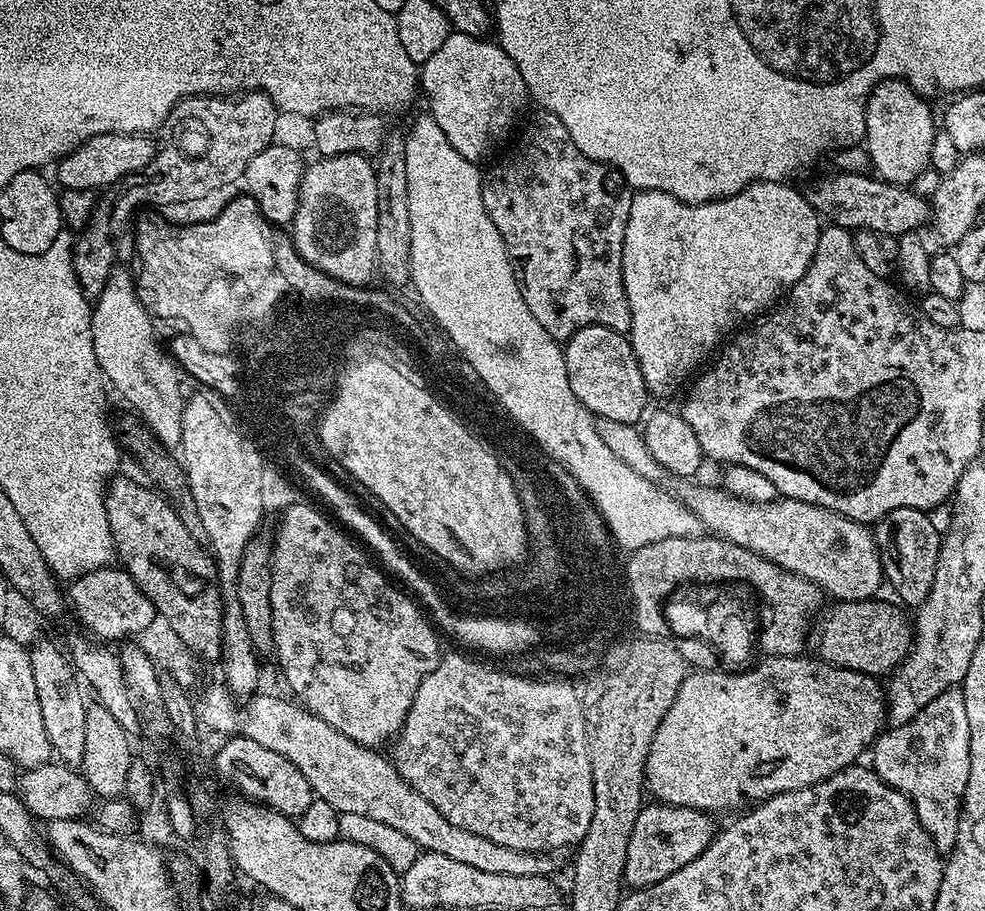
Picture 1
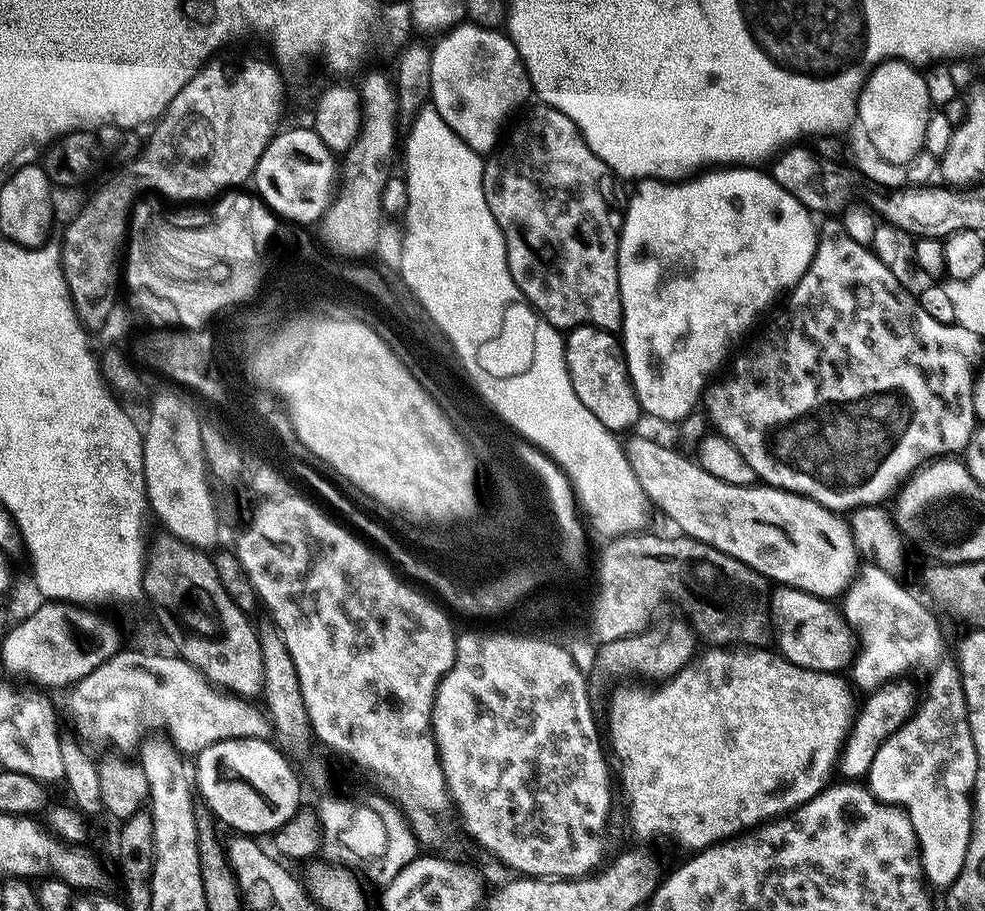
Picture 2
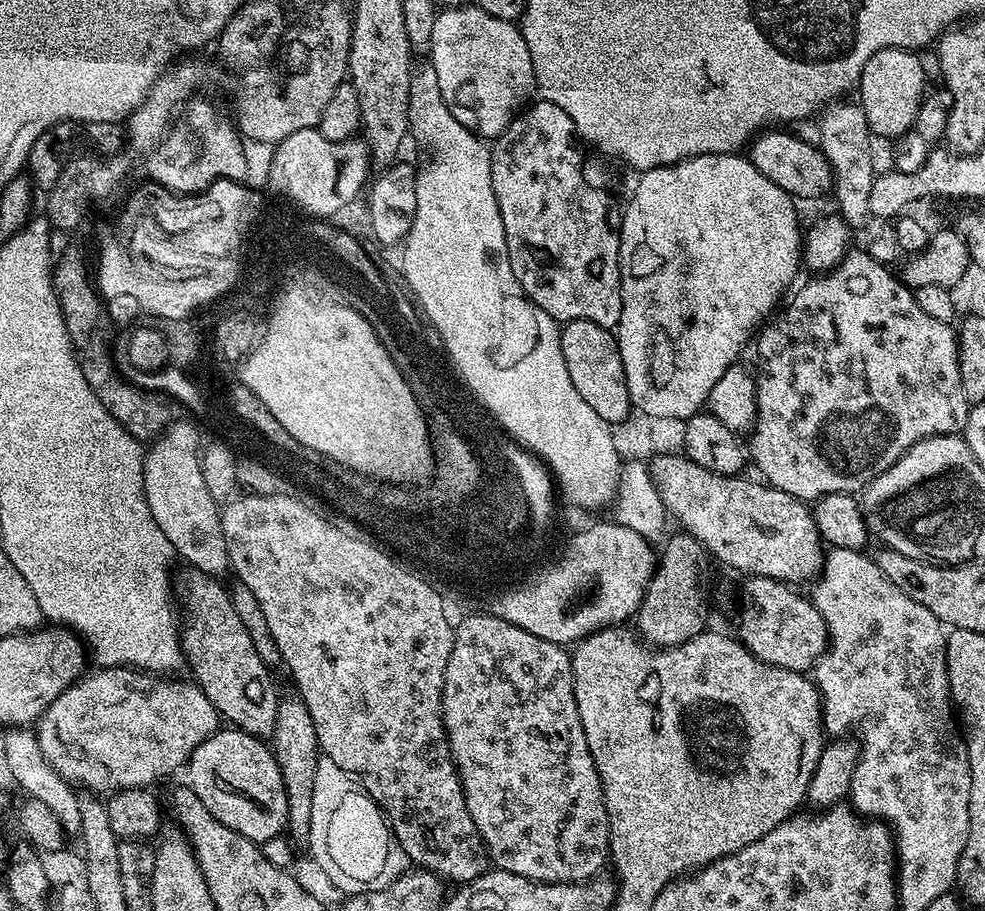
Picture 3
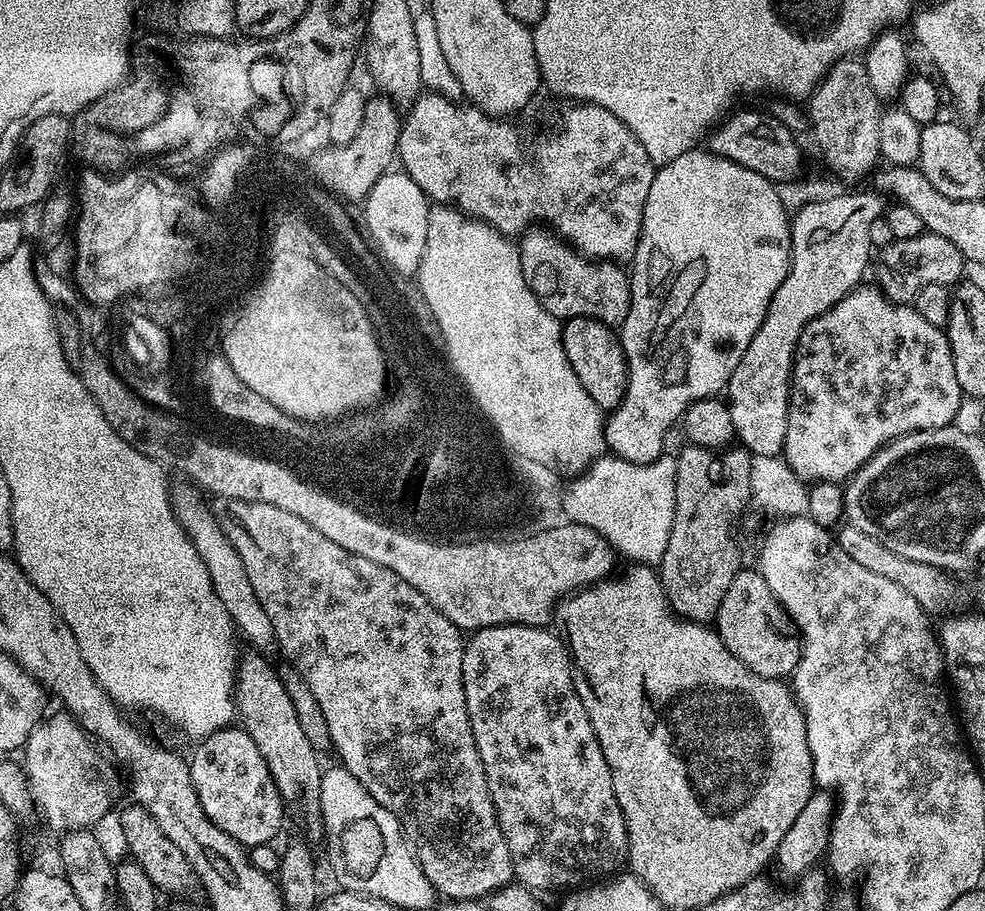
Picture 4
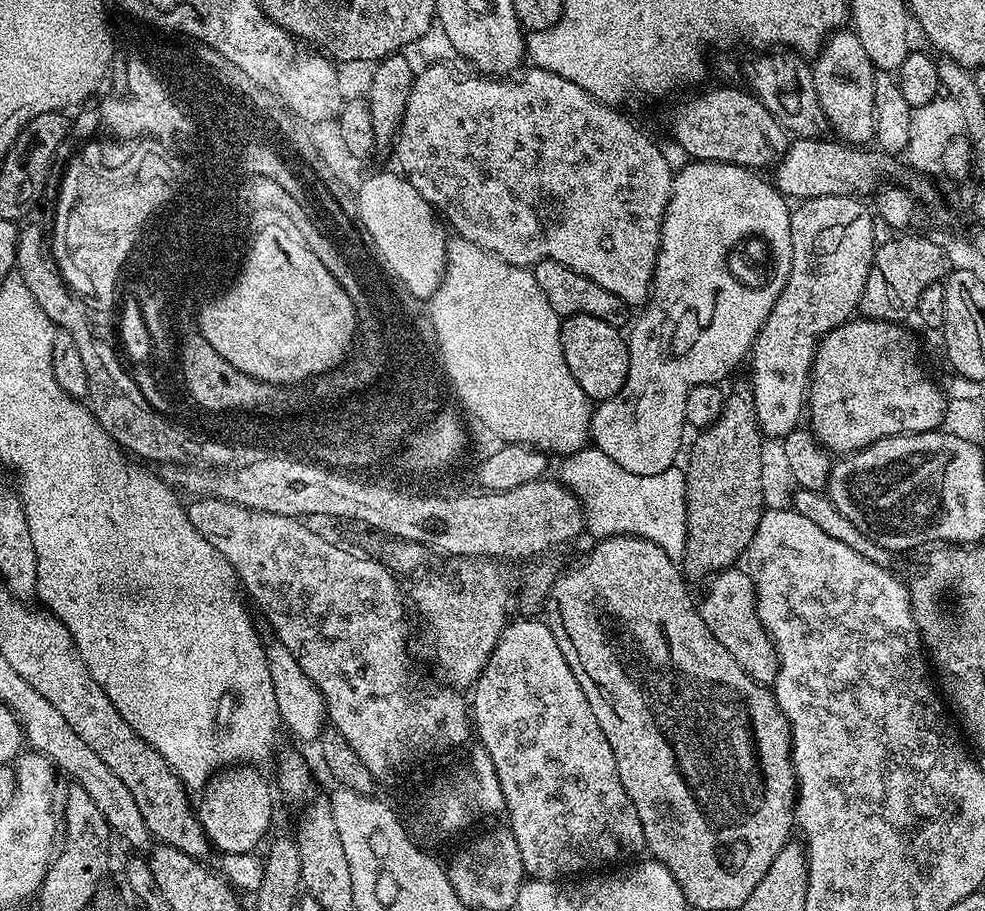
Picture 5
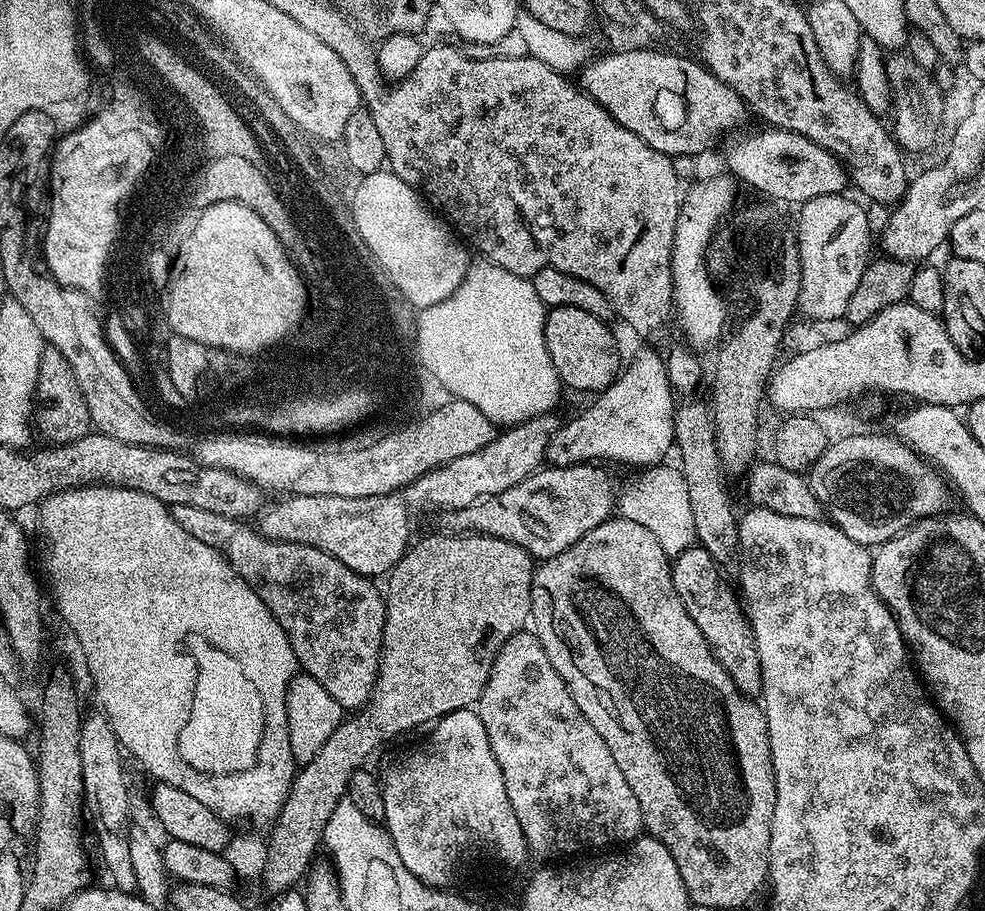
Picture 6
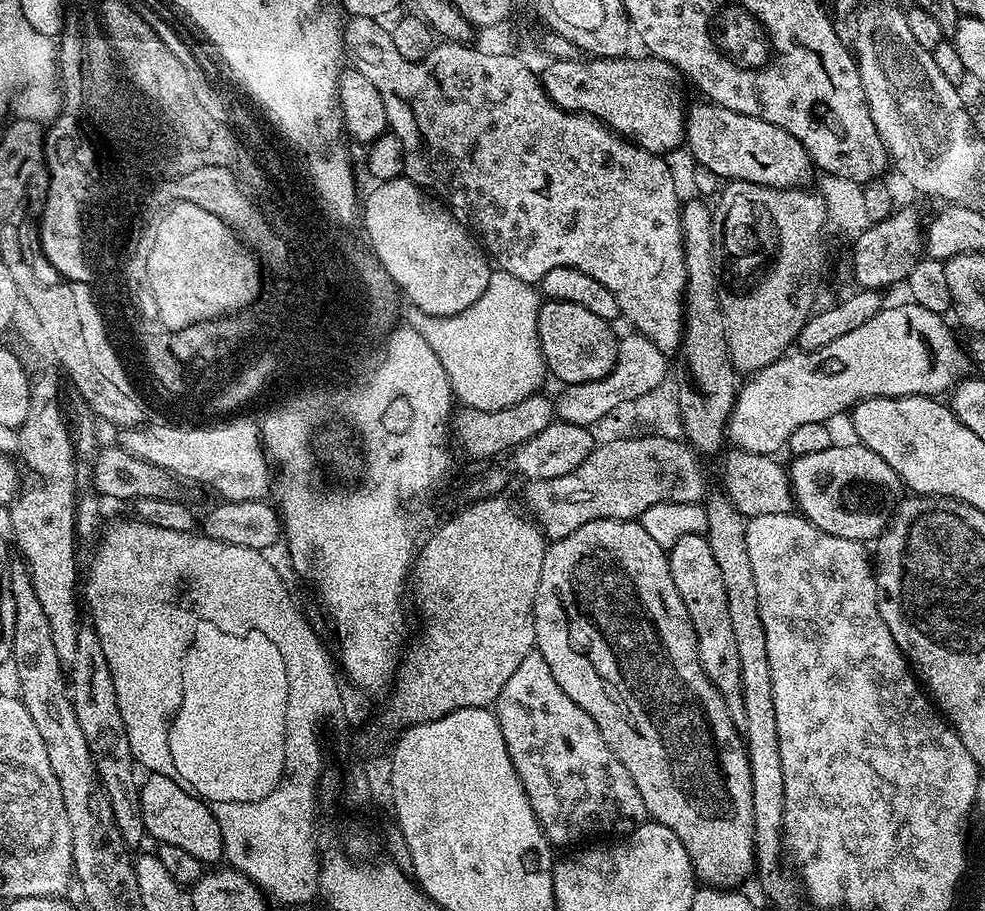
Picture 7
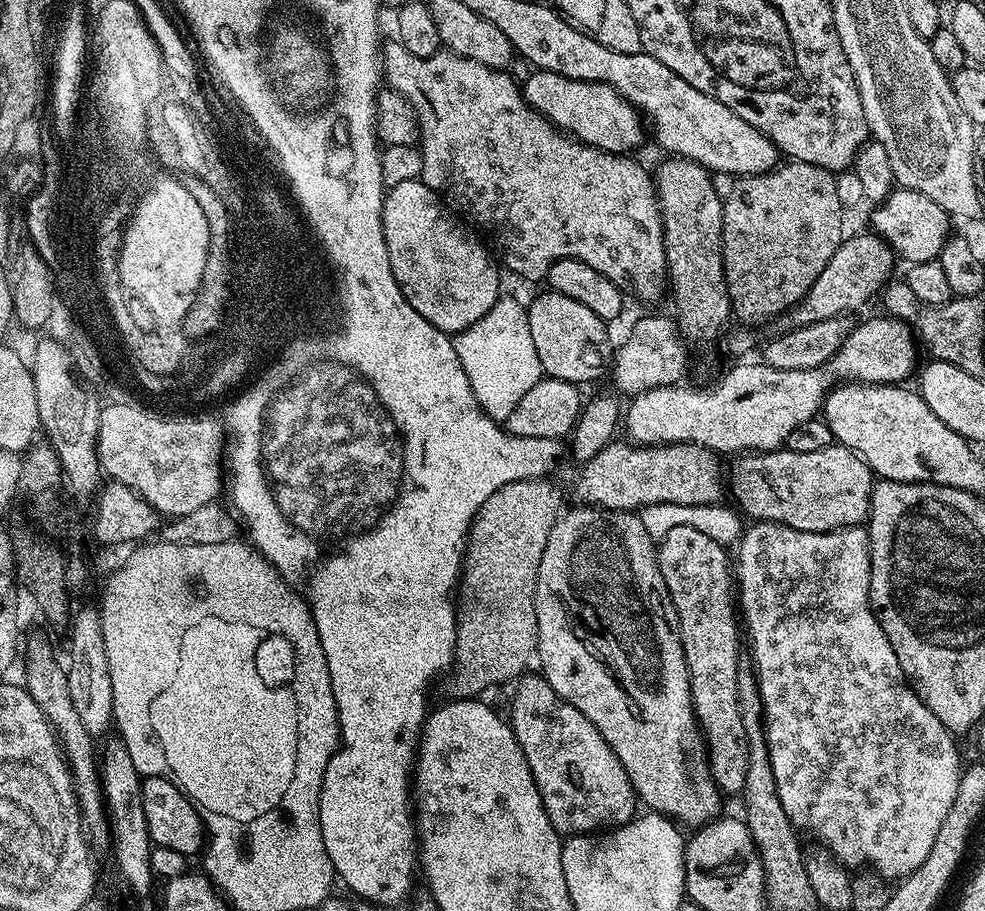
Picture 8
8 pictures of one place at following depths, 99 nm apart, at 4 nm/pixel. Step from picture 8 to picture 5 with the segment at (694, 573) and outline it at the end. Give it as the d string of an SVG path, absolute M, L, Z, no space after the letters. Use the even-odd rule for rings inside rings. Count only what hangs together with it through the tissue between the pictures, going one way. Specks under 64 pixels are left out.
M733 566L725 568L723 572L715 573L711 577L712 585L704 596L704 601L699 601L700 617L706 622L710 634L742 666L746 675L751 676L759 684L768 686L776 678L776 646L772 638L762 626L756 613L756 591L752 588L752 579L743 567Z

